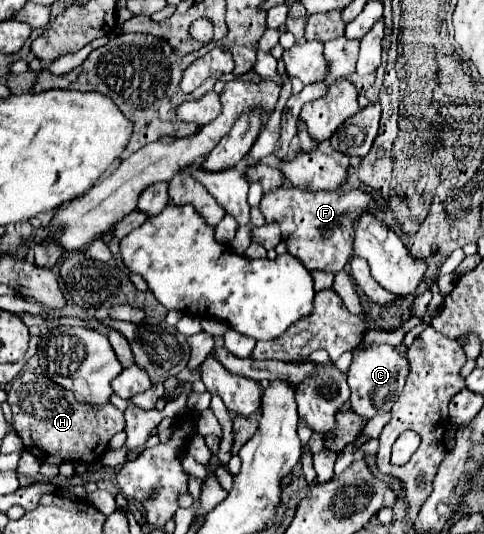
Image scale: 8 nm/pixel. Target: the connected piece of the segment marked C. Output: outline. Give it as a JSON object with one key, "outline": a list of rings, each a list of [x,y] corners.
{"outline":[[[372,343],[368,347],[358,345],[352,353],[354,353],[354,359],[348,369],[348,385],[352,389],[352,397],[350,397],[352,411],[366,419],[374,417],[376,413],[390,411],[396,397],[400,395],[400,391],[406,383],[408,371],[410,371],[406,353],[400,353],[400,351],[396,351],[396,347],[384,345],[384,343]]]}

